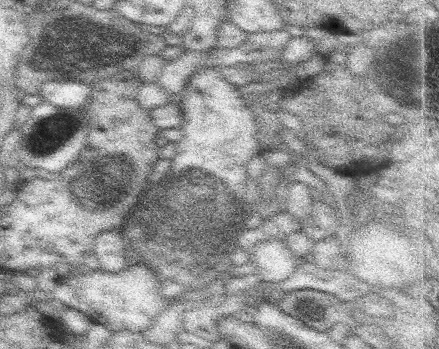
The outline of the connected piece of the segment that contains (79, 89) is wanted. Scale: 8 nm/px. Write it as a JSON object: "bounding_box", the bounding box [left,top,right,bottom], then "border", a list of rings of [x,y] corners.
{"bounding_box":[40,80,93,109],"border":[[[52,80],[46,82],[40,94],[44,101],[59,108],[82,109],[92,97],[93,86],[87,82],[74,80]]]}

